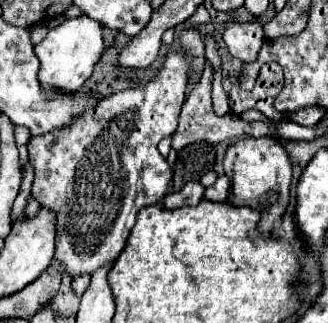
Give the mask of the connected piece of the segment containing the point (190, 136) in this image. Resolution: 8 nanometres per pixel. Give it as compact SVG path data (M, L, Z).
M206 59L203 70L203 75L199 79L199 83L195 83L189 99L185 101L183 105L183 111L179 115L179 127L177 131L173 133L171 137L171 147L175 151L191 145L191 143L197 143L197 141L207 141L207 143L221 143L221 141L227 141L231 137L239 137L239 135L251 135L251 137L263 137L263 135L271 135L271 137L279 137L277 131L269 125L269 123L263 123L263 121L255 121L255 123L245 123L243 119L233 119L231 115L225 115L225 117L217 117L213 113L212 106L212 68L210 62Z

